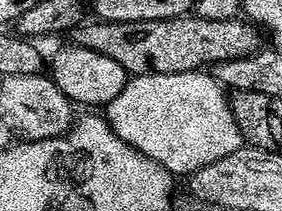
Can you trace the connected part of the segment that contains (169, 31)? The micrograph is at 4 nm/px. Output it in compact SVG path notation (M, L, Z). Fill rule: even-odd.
M196 16L170 18L169 20L141 20L140 22L105 22L102 20L80 21L69 32L72 43L81 48L89 48L89 52L101 52L101 56L109 56L109 60L117 60L128 75L137 74L176 74L190 70L210 68L217 62L237 60L241 56L249 56L260 49L260 31L252 23L242 17L225 20L207 20Z

